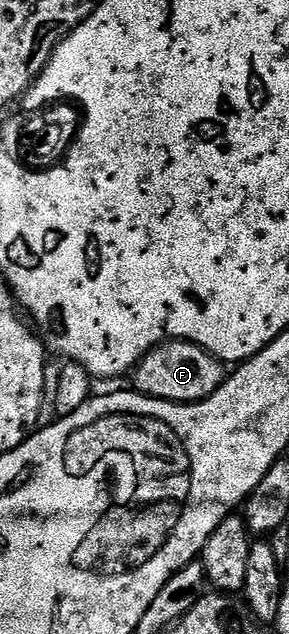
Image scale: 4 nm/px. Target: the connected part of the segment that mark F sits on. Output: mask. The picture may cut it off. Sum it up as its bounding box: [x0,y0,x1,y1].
[131,340,226,404]

